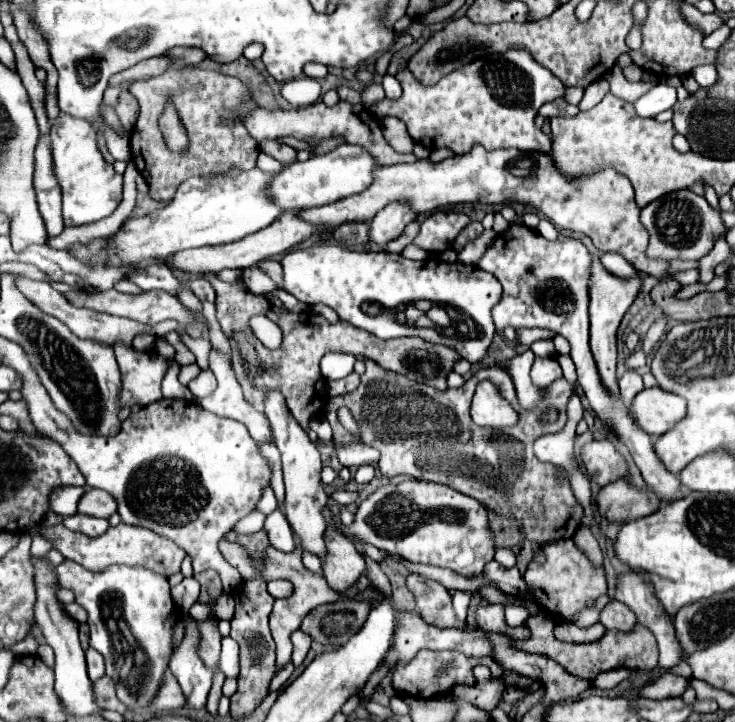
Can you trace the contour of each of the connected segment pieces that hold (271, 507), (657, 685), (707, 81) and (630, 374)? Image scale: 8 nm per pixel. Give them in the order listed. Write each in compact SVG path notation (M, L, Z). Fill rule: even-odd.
M266 488L264 494L262 494L262 498L260 498L260 502L258 502L258 510L264 512L264 514L270 514L270 512L274 512L276 508L278 508L276 496L274 496L272 488Z
M666 672L656 682L652 682L646 688L642 688L640 696L656 698L656 700L662 700L662 698L668 698L668 696L682 696L688 686L690 686L690 678Z
M696 66L692 70L692 76L702 88L710 88L716 84L716 68L714 66Z
M626 370L624 376L618 380L618 384L620 384L620 396L622 396L624 404L630 404L634 400L634 396L644 388L642 376L636 370Z

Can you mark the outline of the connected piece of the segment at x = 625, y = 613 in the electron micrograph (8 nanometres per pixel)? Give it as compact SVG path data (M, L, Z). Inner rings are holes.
M612 600L604 610L602 610L602 616L600 616L600 622L608 628L608 630L622 630L622 632L628 632L634 628L636 624L636 616L632 614L632 610L618 602L618 600Z

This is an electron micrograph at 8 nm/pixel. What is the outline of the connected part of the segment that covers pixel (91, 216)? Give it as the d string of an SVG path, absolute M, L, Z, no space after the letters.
M60 112L54 120L50 146L54 154L54 172L62 188L62 216L66 226L98 222L110 216L122 200L122 176L102 158L96 136L98 132L88 124L88 120L68 116L66 112Z

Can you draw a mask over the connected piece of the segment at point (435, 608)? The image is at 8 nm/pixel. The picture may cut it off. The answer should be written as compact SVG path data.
M410 574L406 578L406 588L414 594L416 610L426 624L436 628L468 630L468 624L456 618L452 602L450 602L450 594L442 584Z

